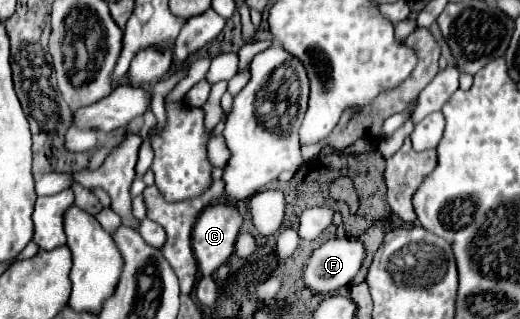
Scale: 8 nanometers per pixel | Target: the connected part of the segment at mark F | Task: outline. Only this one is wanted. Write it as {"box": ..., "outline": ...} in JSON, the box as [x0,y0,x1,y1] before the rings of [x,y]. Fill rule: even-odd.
{"box":[305,238,365,294],"outline":[[[333,238],[319,246],[305,266],[305,286],[333,294],[341,286],[347,286],[359,272],[365,248],[355,238]]]}

